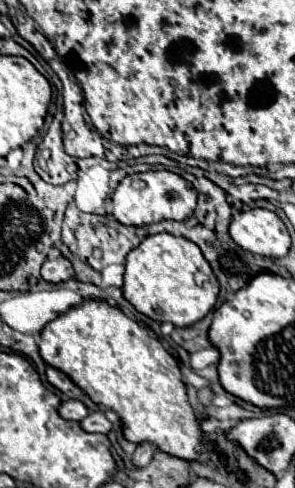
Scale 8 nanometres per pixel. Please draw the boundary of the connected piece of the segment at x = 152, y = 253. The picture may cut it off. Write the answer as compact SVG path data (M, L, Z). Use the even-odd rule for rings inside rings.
M158 233L148 235L138 247L128 253L122 293L146 317L158 323L172 323L174 327L190 327L214 309L220 285L196 243L184 237L174 237L170 233ZM196 271L202 271L210 277L210 283L206 287L196 285Z

